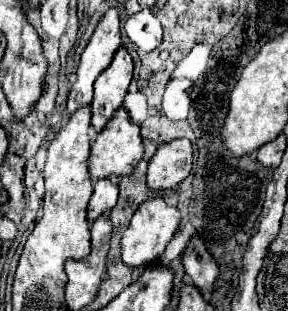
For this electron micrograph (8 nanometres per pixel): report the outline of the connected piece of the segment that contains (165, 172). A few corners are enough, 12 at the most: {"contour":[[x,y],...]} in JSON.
{"contour":[[187,138],[157,148],[147,168],[153,192],[175,188],[191,172]]}

